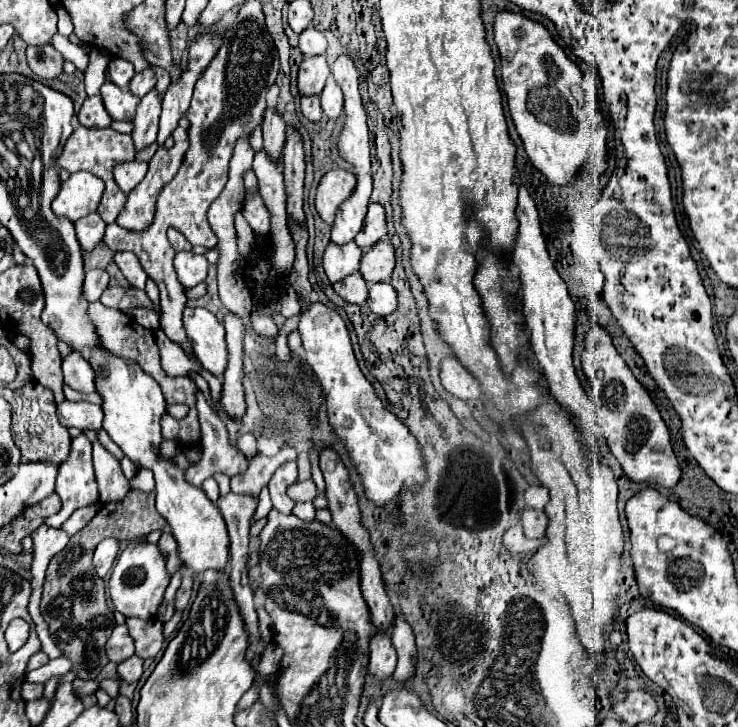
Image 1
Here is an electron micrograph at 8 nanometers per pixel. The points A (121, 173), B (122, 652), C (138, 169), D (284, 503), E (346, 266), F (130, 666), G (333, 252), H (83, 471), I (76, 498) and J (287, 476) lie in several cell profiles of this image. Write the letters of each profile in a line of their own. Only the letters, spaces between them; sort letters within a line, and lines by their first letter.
A C
B
D J
E G
F
H I

